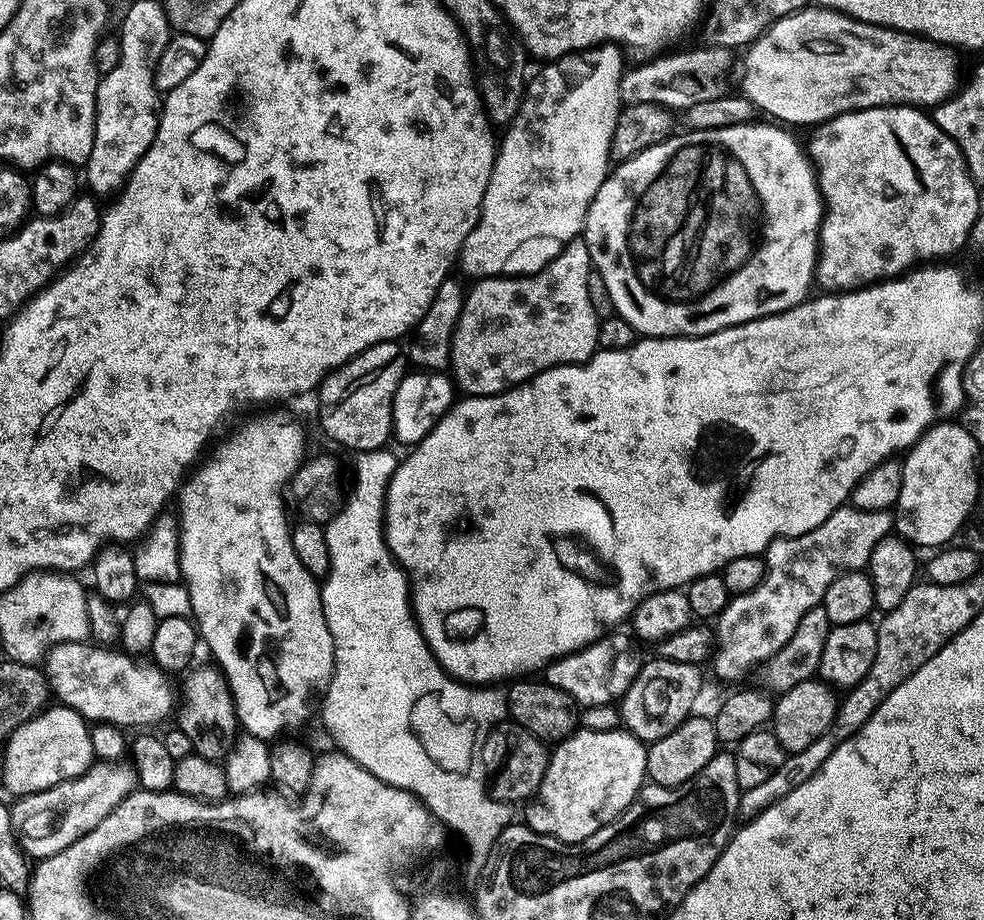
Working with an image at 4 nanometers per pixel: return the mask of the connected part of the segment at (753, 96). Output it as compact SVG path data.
M823 6L802 8L774 22L757 40L747 45L744 54L739 91L763 115L764 112L768 115L765 117L784 126L815 126L835 116L855 112L857 108L935 106L948 99L958 87L957 53L949 45L928 40L914 32L899 32L855 20Z

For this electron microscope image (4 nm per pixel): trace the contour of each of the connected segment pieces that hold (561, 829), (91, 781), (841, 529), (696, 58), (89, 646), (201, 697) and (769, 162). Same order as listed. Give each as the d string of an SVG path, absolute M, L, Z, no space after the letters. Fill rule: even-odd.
M581 727L551 749L540 790L527 805L526 823L541 837L577 844L627 813L646 783L645 741L627 730L595 732Z
M96 762L73 780L61 780L41 792L21 796L11 805L12 830L21 852L39 862L66 850L102 818L106 818L131 792L137 791L136 770L128 762Z
M845 506L834 510L834 514L830 514L830 518L826 518L826 522L822 522L822 526L814 526L814 530L810 530L806 534L802 534L801 536L785 536L774 542L770 542L770 546L762 553L762 559L764 561L764 577L762 578L762 582L758 582L758 586L754 586L754 590L750 590L746 594L731 597L728 605L720 612L719 616L715 617L714 651L710 656L710 665L712 664L713 670L716 671L716 675L714 675L715 679L720 682L725 682L724 680L740 680L747 672L754 671L759 664L762 664L762 666L767 665L772 656L778 654L778 652L786 646L786 642L790 641L791 636L795 634L795 630L798 629L798 622L801 621L802 616L806 614L808 610L823 605L824 595L830 586L830 582L834 582L834 578L838 578L847 572L858 572L867 569L868 563L870 562L870 554L874 554L874 546L878 546L878 542L882 542L882 538L886 538L893 531L893 528L894 516L891 511L858 510L851 506Z
M699 46L689 52L672 52L657 60L648 60L637 68L629 67L620 80L620 99L625 105L650 103L667 110L683 110L694 102L707 102L710 98L725 95L724 75L728 72L727 48Z
M79 640L78 642L68 642L66 644L59 644L58 646L51 649L48 652L46 659L42 664L42 671L45 676L48 677L48 685L50 687L50 692L53 697L56 696L61 705L66 708L73 708L74 711L79 716L83 716L85 720L89 722L99 722L101 724L115 724L117 728L121 730L129 730L128 728L136 728L132 730L140 730L143 724L160 724L164 719L167 718L168 715L173 712L178 704L178 696L172 693L172 684L168 679L170 679L169 673L166 672L163 668L160 667L159 664L155 662L147 662L148 664L143 664L143 659L137 658L135 655L129 654L123 650L111 650L109 647L100 647L99 644L95 644L93 642L85 642L83 640Z
M200 668L192 673L184 684L179 712L178 726L189 735L193 753L214 763L223 761L235 744L239 729L232 692L223 673L214 668Z
M749 122L747 124L739 124L738 126L726 126L718 130L698 130L690 132L681 131L681 136L672 134L667 139L661 141L660 144L651 145L648 149L644 149L637 156L630 157L626 161L617 163L615 167L609 171L608 176L602 182L602 186L598 186L598 194L594 194L594 202L590 202L590 210L584 219L584 231L582 238L586 242L586 246L590 250L590 258L595 272L602 274L602 282L606 282L606 290L610 290L610 298L615 315L622 317L626 322L630 322L630 326L634 326L634 330L641 337L651 338L653 336L705 336L706 334L714 334L718 330L726 330L733 328L739 324L745 324L751 320L757 320L763 316L773 316L779 312L790 310L794 306L798 306L802 301L809 299L810 293L814 288L814 277L816 276L816 266L818 263L818 249L820 247L820 228L824 223L825 206L820 194L820 185L818 183L817 170L807 151L799 144L794 137L791 136L787 127L781 126L776 122L764 122L768 124L760 124L761 122Z

